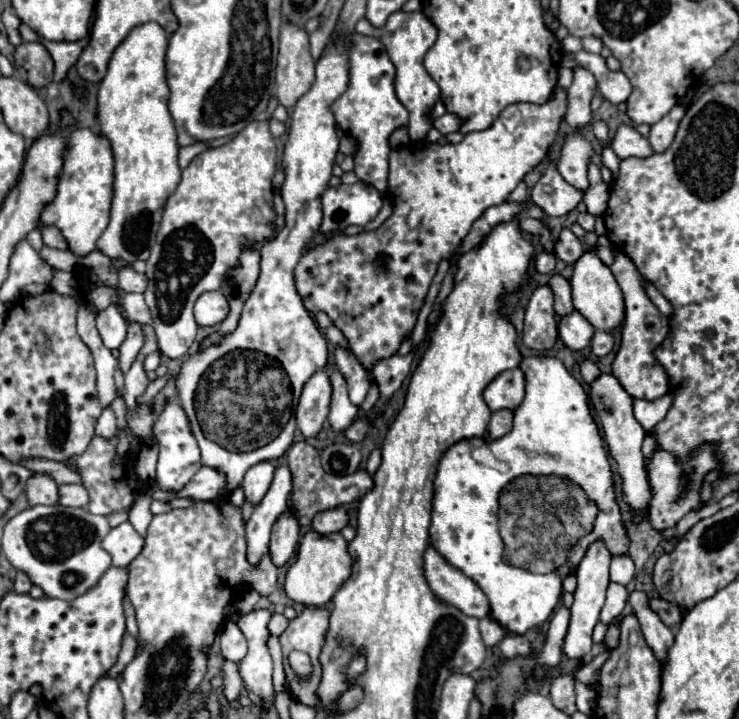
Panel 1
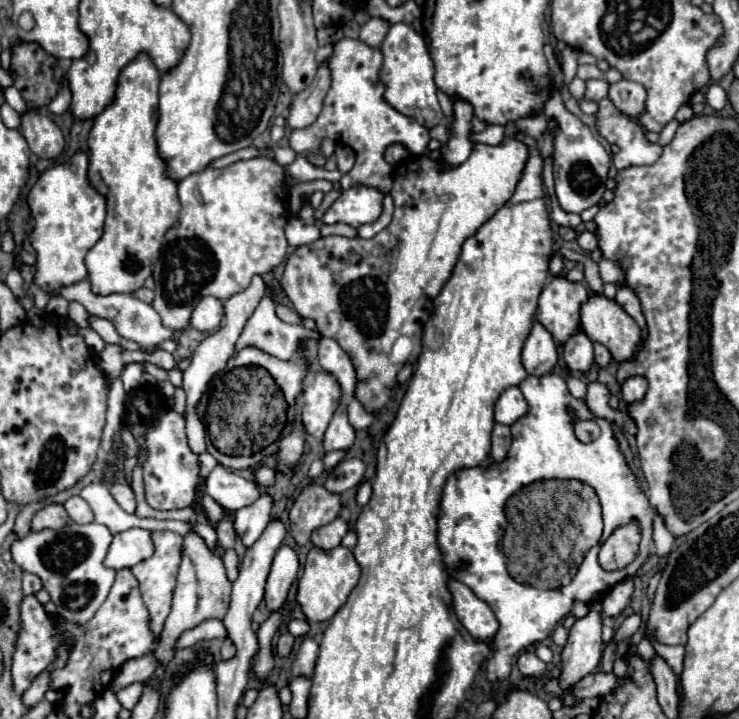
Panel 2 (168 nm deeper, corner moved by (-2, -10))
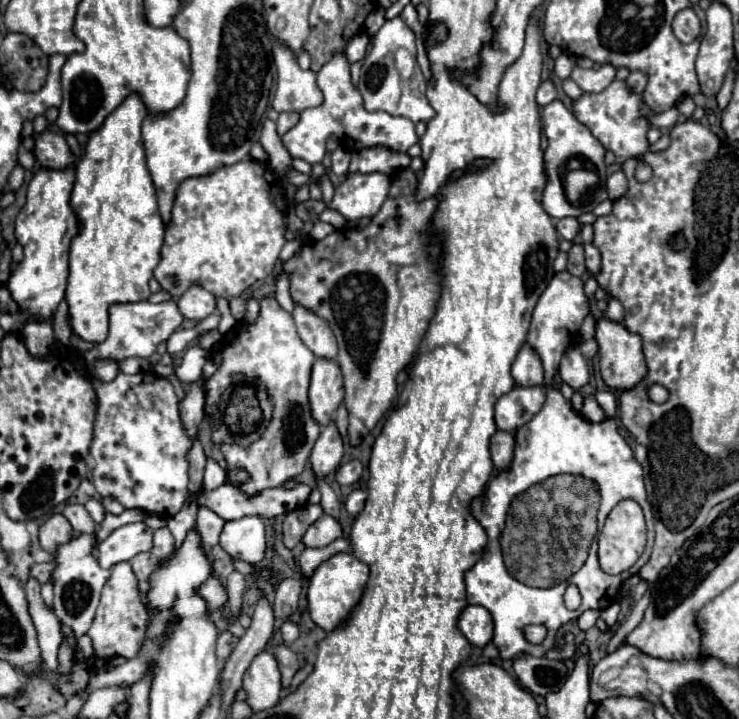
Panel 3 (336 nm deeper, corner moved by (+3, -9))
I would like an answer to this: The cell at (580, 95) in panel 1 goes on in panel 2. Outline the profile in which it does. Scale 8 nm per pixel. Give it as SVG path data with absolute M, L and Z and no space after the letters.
M592 79L592 81L586 81L586 93L584 93L584 99L588 101L600 101L602 97L608 95L608 83L602 81L602 79Z

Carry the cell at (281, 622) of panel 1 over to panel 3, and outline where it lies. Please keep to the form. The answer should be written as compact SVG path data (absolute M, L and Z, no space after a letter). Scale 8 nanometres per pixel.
M285 644L273 648L273 654L275 654L277 662L279 662L281 684L283 684L283 688L289 688L289 686L291 686L291 680L293 680L293 676L295 676L295 672L301 668L301 666L299 666L299 660L297 660L297 656L289 650L289 646L285 646Z

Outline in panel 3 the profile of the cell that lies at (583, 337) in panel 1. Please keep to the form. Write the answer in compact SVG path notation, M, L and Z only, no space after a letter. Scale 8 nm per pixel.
M577 346L569 348L563 354L561 366L559 366L559 376L563 378L565 384L569 384L575 392L579 392L587 382L589 382L589 370L583 354L579 352Z

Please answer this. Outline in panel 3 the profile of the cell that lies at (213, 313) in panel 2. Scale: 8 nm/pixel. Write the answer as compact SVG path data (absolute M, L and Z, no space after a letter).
M189 286L189 290L185 290L185 294L177 300L177 306L185 318L197 320L197 322L217 310L215 296L201 286Z

